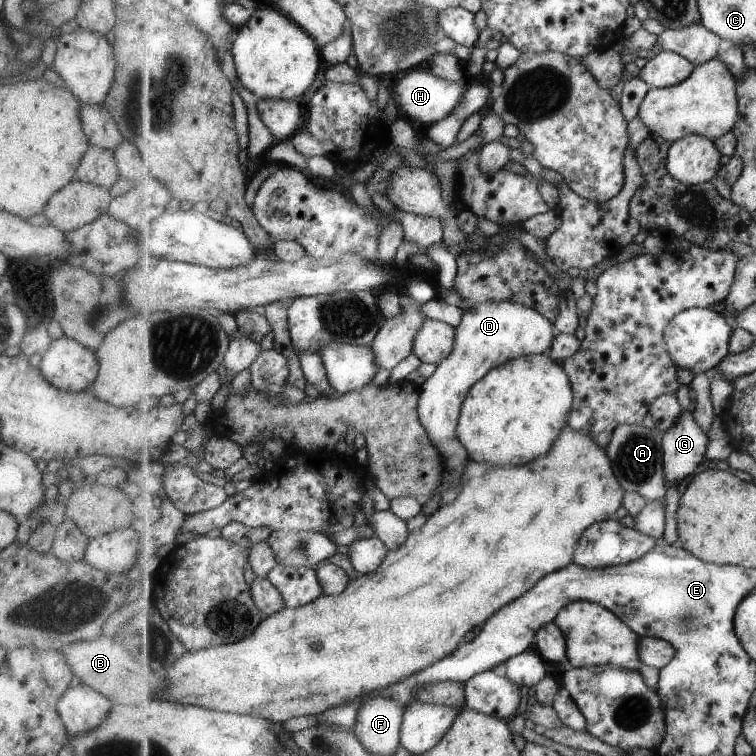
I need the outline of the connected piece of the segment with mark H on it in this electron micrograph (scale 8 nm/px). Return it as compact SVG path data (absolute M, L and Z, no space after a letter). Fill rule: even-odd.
M424 65L407 72L389 90L391 90L400 113L411 118L411 120L419 120L427 128L431 124L444 119L447 115L452 115L457 104L464 98L464 92L468 86L468 82L451 82L438 77Z

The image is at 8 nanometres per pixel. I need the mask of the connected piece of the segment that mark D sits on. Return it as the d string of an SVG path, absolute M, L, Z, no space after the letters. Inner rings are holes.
M489 301L488 303L474 305L471 310L463 312L462 320L456 327L456 343L452 355L437 366L436 371L425 381L425 384L422 384L420 406L418 408L421 422L427 429L430 440L436 445L436 449L444 459L443 481L458 481L461 474L464 474L467 470L467 464L471 460L468 448L465 448L457 434L457 427L460 423L463 403L468 398L472 386L485 375L488 375L494 368L500 367L517 357L547 354L556 335L553 322L535 309L519 303Z

